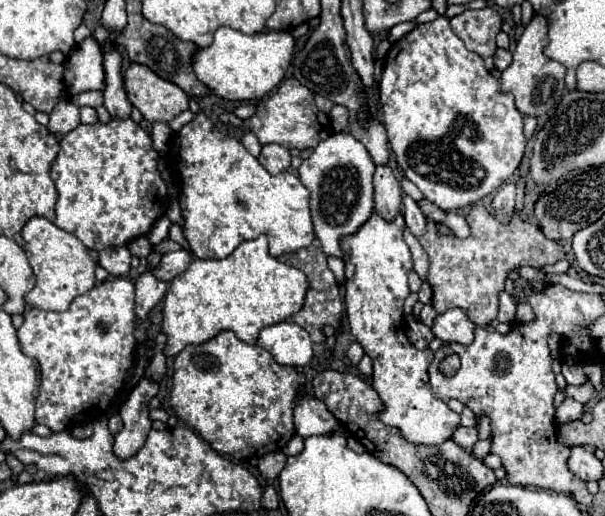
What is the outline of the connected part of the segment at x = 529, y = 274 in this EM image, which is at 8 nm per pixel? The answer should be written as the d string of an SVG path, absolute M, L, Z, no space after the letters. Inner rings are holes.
M519 267L517 271L533 287L533 291L545 291L545 287L549 287L549 283L545 281L547 275L543 271L533 269L533 267Z

